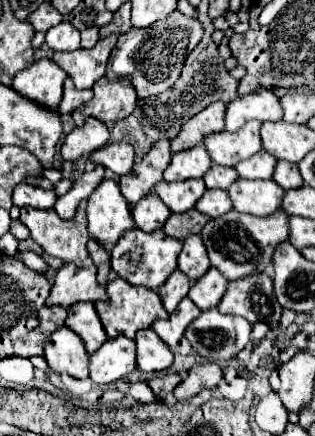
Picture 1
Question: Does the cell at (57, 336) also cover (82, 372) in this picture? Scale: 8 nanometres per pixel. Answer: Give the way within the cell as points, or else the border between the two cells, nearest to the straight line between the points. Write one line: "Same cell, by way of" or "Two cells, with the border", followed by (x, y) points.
Same cell, by way of (77, 362)

